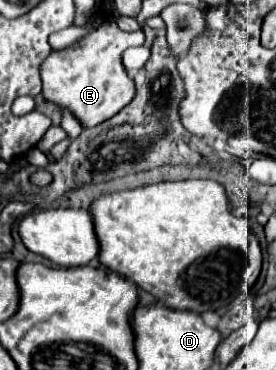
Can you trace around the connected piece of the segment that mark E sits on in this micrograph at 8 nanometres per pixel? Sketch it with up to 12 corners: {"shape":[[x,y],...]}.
{"shape":[[104,22],[40,64],[42,96],[82,126],[134,98],[120,56],[144,32]]}

